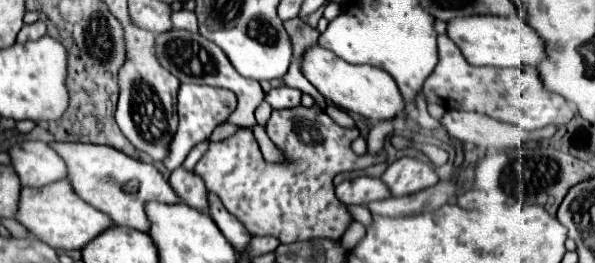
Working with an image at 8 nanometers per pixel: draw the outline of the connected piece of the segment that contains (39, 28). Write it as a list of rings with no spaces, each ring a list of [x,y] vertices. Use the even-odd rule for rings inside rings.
[[[36,21],[32,25],[24,25],[18,33],[18,43],[24,43],[24,41],[36,41],[40,39],[42,35],[46,33],[46,25],[42,21]]]

